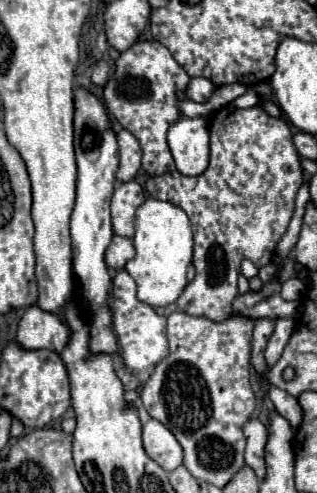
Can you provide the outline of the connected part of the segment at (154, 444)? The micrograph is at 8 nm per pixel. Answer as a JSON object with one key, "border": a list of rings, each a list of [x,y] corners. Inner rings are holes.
{"border":[[[149,419],[143,425],[143,447],[145,453],[159,463],[165,471],[173,471],[183,461],[183,449],[173,433],[163,427],[157,419]]]}

